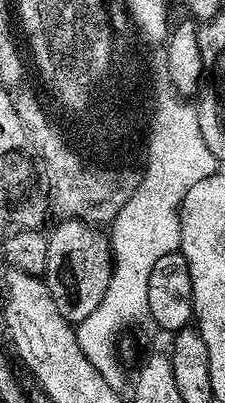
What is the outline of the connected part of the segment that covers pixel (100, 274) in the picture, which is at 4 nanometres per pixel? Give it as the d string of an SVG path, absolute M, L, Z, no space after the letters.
M78 219L60 220L59 229L49 233L47 237L47 271L45 280L49 287L49 295L53 295L53 303L61 315L72 323L89 319L97 308L97 303L105 299L105 287L109 287L111 278L111 243L108 234L102 228L92 227L88 222Z

